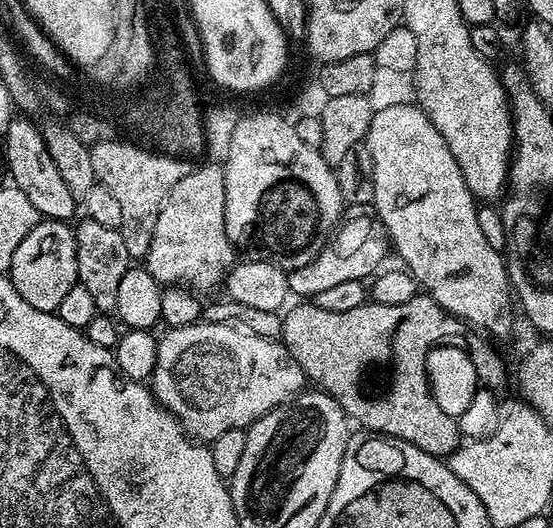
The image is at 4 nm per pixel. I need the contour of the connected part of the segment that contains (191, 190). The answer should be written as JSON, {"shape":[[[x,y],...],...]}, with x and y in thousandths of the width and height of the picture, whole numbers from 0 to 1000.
{"shape":[[[396,313],[362,314],[356,322],[342,320],[322,341],[322,348],[315,348],[315,356],[307,356],[307,364],[300,371],[300,379],[293,386],[293,402],[286,402],[286,424],[278,424],[278,455],[271,455],[271,470],[268,472],[268,487],[264,491],[264,509],[271,515],[271,523],[278,523],[278,530],[291,538],[333,538],[336,534],[391,534],[400,532],[401,521],[421,502],[423,468],[420,458],[410,451],[409,424],[405,422],[405,403],[409,402],[409,364],[405,362],[403,326]]]}

